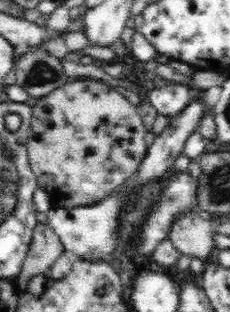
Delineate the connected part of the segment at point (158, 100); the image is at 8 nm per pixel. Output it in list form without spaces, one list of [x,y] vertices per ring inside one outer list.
[[[186,84],[165,85],[148,92],[149,101],[158,114],[176,117],[191,103],[191,87]]]

